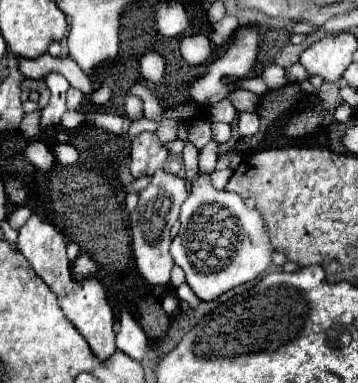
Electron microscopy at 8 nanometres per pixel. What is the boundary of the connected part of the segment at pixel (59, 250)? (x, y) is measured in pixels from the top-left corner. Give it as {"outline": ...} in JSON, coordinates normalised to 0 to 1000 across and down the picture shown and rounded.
{"outline":[[[89,559],[78,569],[78,580],[50,601],[50,653],[73,668],[73,679],[89,689],[101,715],[128,736],[128,747],[156,768],[179,825],[240,883],[263,930],[274,940],[296,945],[330,909],[324,909],[324,893],[318,893],[318,883],[324,883],[318,820],[313,820],[313,804],[302,794],[291,747],[257,721],[235,726],[235,731],[207,726],[190,668],[184,668],[179,616],[140,580],[117,574],[106,559]]]}

